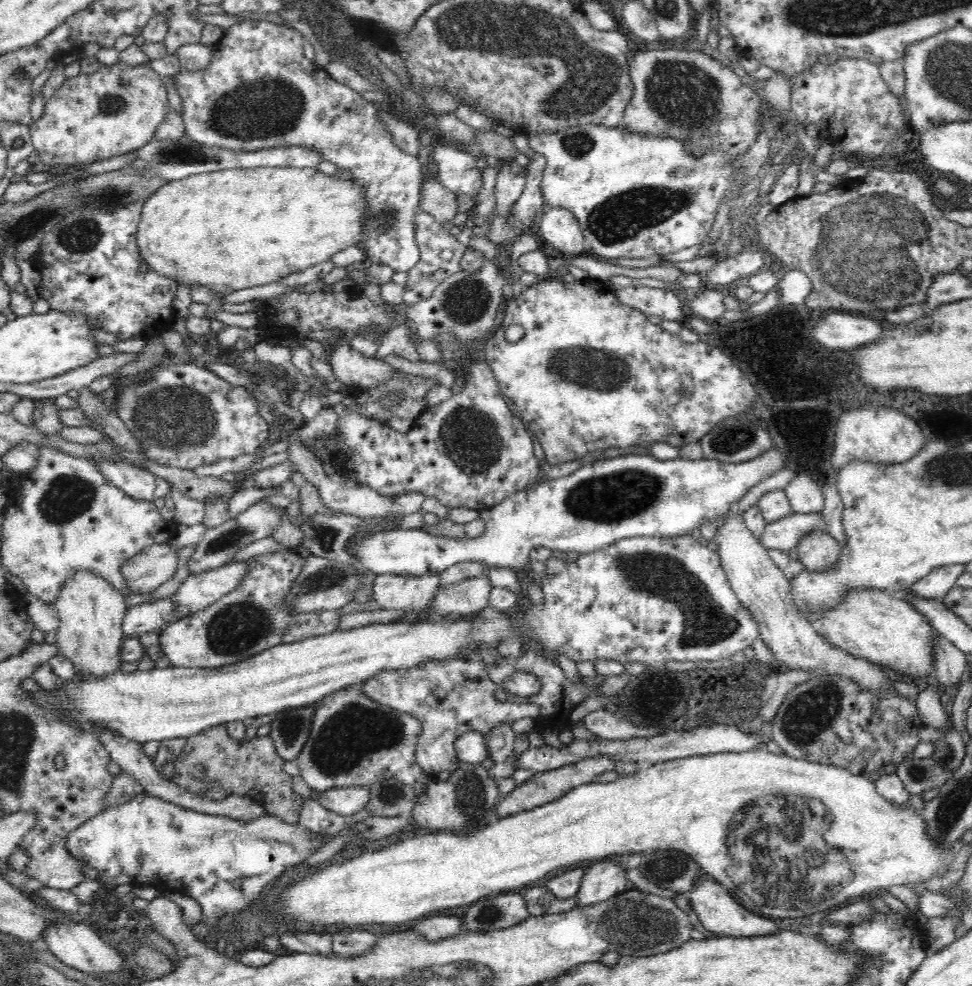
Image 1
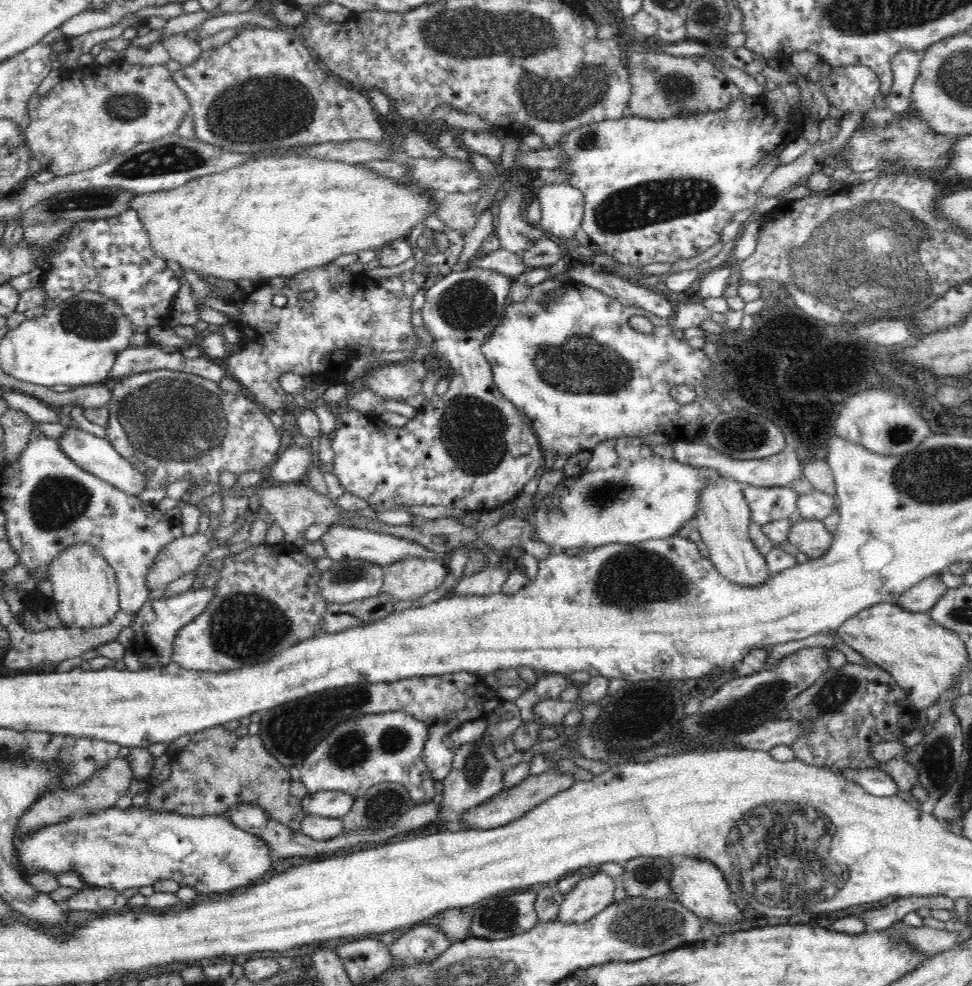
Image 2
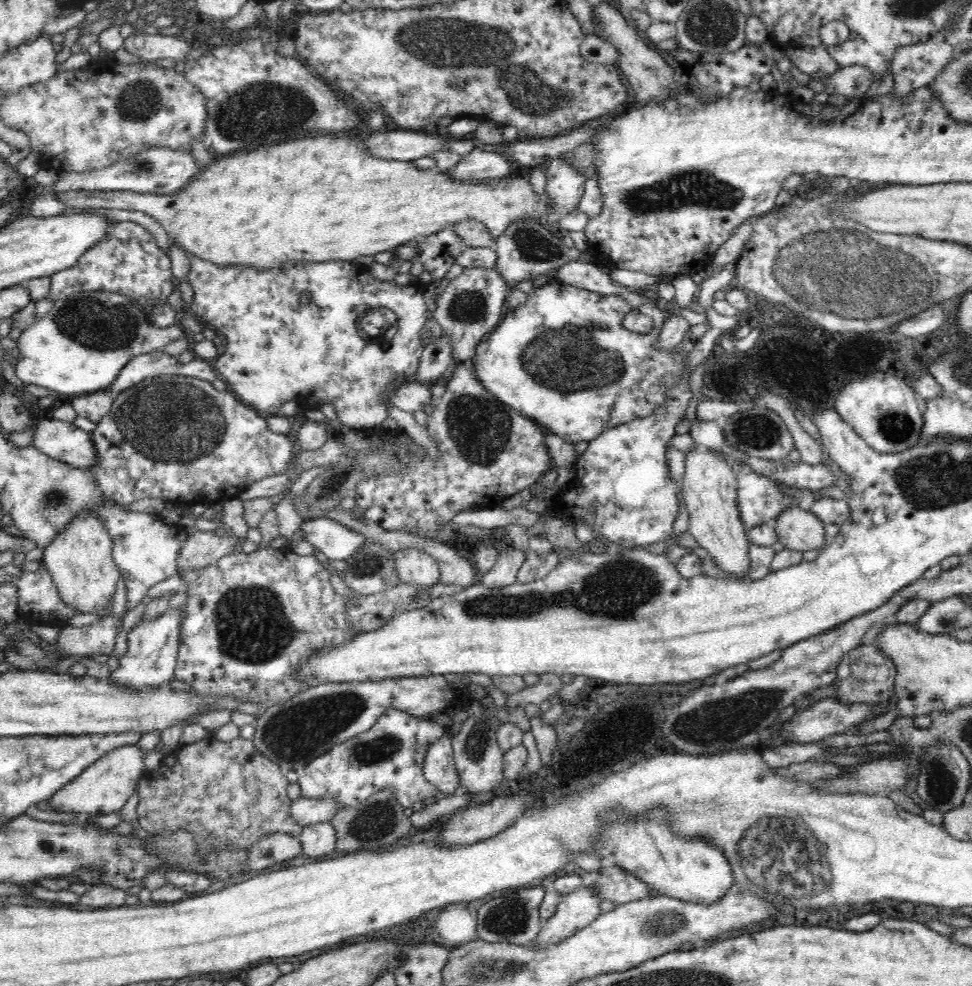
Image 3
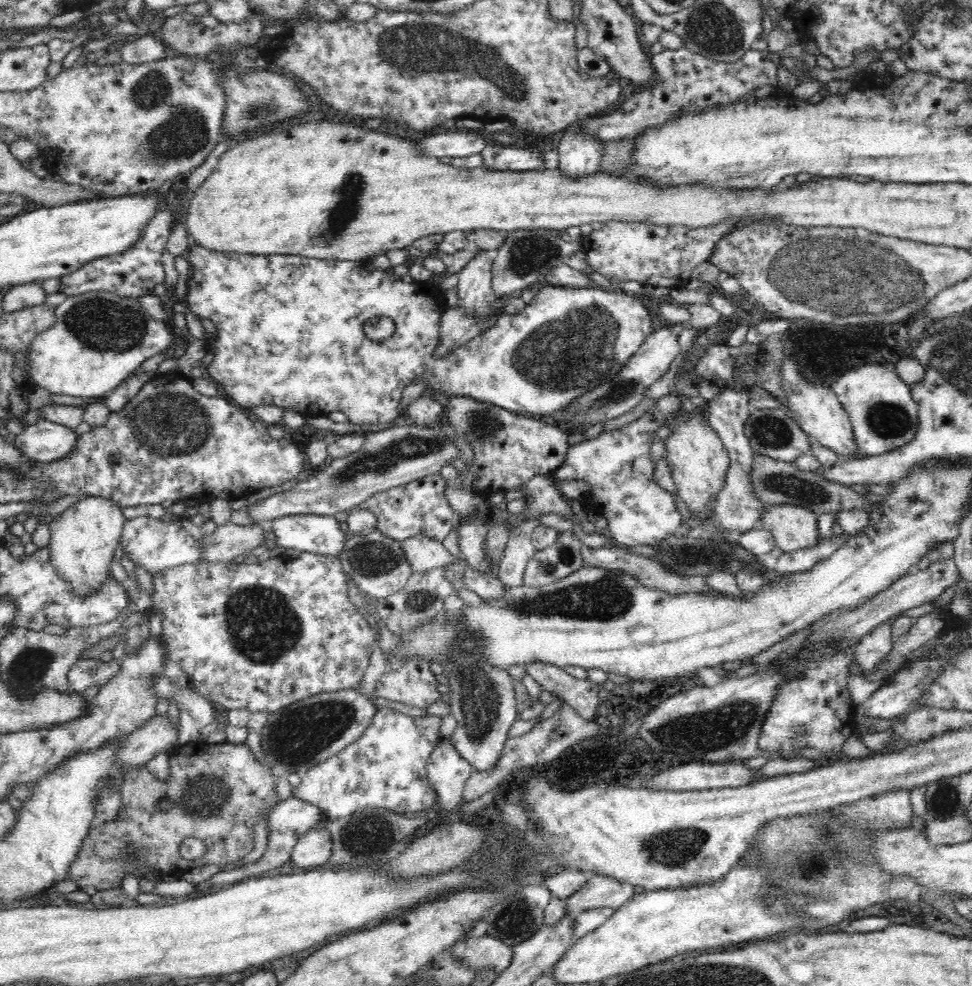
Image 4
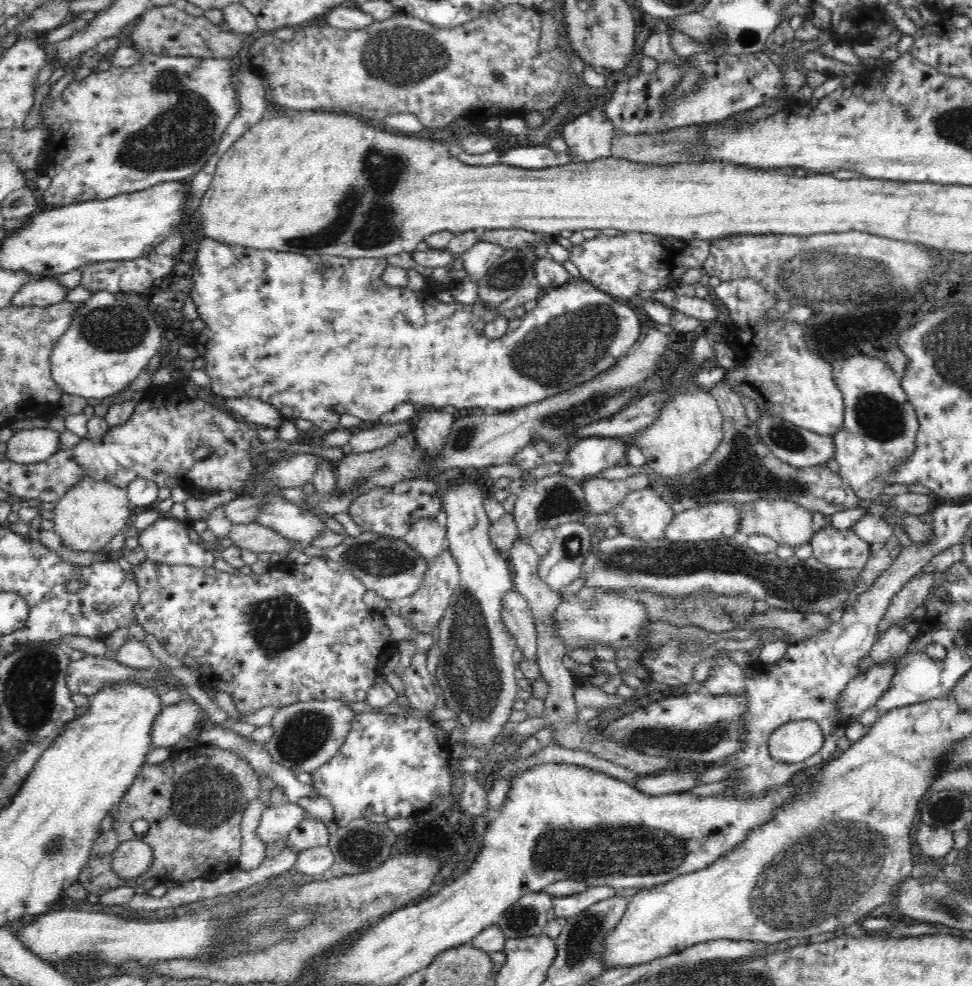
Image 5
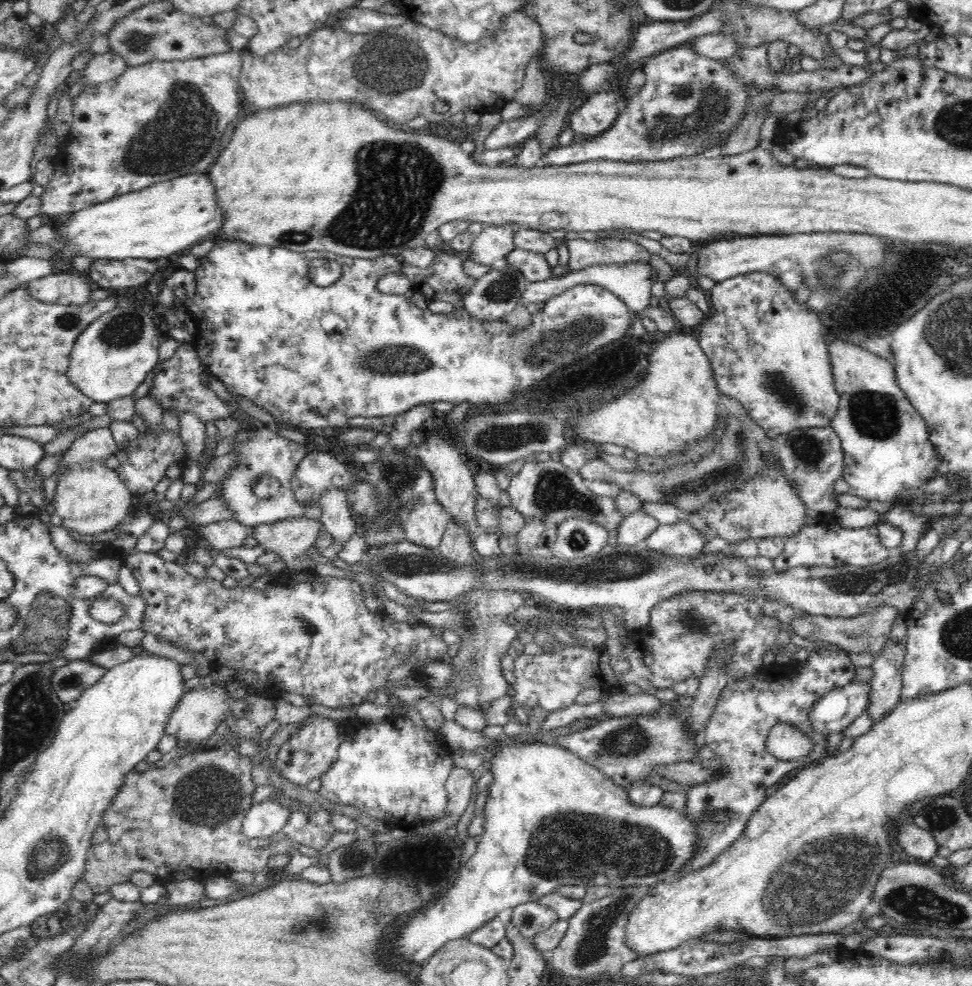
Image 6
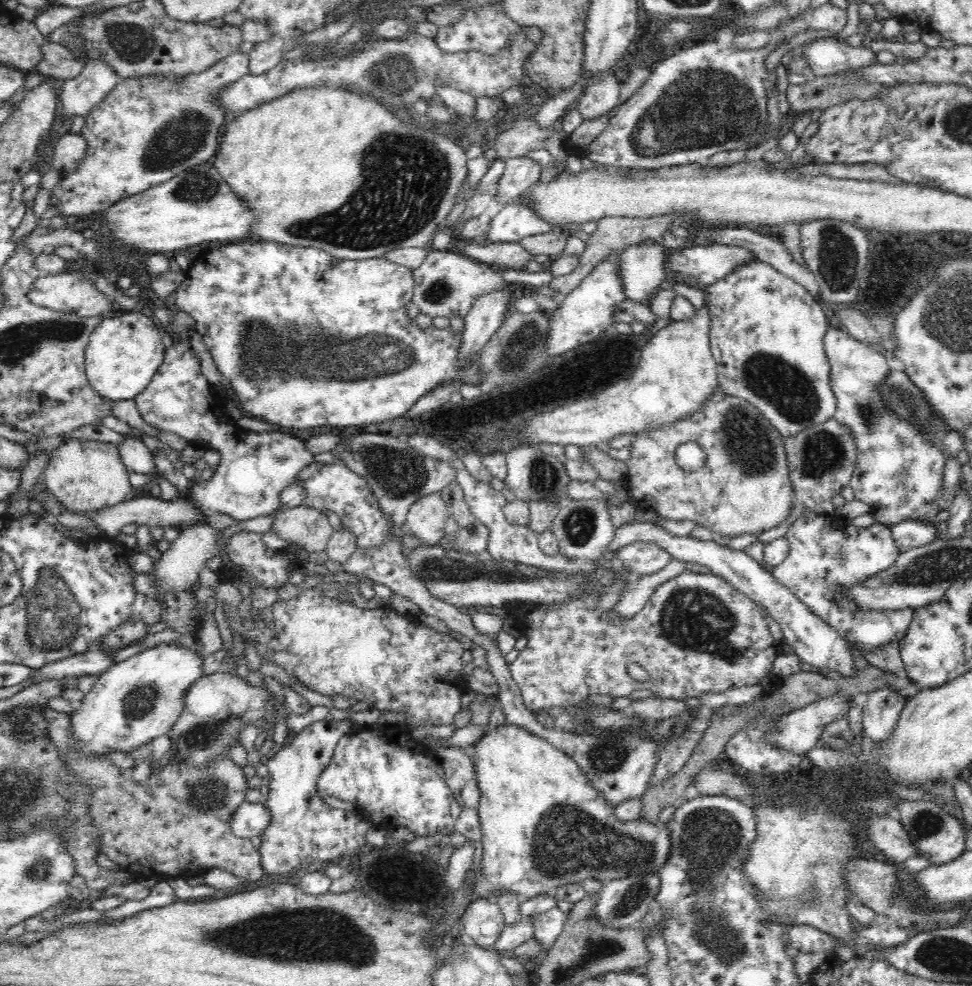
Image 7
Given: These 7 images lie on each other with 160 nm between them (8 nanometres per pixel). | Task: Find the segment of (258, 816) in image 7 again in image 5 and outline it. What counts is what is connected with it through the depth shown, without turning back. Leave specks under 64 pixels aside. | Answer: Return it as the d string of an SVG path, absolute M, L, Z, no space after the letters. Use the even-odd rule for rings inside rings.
M284 800L278 805L264 809L256 836L265 843L273 843L291 830L306 823L306 812L297 804Z

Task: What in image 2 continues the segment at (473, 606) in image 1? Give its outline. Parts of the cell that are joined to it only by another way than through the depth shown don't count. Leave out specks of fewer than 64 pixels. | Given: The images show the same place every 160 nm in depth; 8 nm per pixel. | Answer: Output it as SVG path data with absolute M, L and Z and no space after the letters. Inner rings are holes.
M498 563L496 566L488 565L486 569L474 574L464 576L456 582L450 594L454 596L486 596L502 591L508 579L508 572Z

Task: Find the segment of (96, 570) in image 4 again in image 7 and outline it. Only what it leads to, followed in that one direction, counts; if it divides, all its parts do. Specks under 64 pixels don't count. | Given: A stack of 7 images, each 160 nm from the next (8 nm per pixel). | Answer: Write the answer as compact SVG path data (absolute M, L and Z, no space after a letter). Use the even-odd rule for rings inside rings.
M66 440L49 456L41 477L52 495L66 507L67 512L85 515L101 511L126 500L132 492L128 469L122 462L118 447L108 442Z

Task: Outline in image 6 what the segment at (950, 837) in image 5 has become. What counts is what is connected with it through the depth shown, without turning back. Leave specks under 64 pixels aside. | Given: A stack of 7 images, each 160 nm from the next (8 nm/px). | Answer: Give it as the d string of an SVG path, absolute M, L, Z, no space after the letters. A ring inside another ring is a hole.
M902 824L896 830L896 840L908 858L915 858L919 862L929 861L938 852L938 843L932 833L914 824Z

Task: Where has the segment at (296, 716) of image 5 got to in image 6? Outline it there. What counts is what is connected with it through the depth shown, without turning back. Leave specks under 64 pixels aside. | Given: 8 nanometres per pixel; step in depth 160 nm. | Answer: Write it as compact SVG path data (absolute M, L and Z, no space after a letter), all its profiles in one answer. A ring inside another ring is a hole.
M318 717L310 719L299 728L280 748L275 761L276 771L296 786L306 786L311 780L321 779L336 762L339 755L340 738L332 719Z

